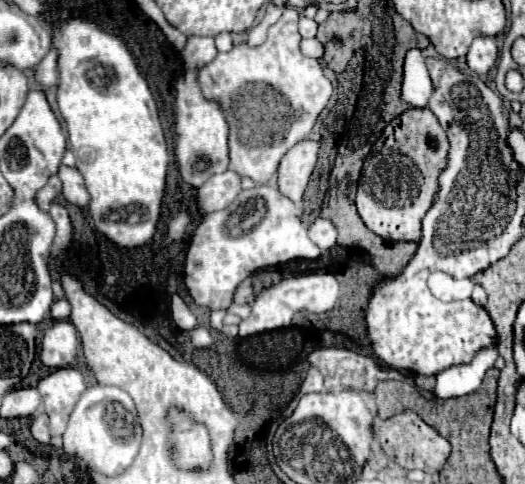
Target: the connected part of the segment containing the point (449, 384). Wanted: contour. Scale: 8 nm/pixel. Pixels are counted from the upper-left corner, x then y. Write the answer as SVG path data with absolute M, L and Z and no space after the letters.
M485 348L481 350L475 360L469 366L451 366L443 372L439 372L437 384L435 384L435 396L437 398L457 398L475 392L481 386L481 380L489 368L493 368L499 352L497 348Z

